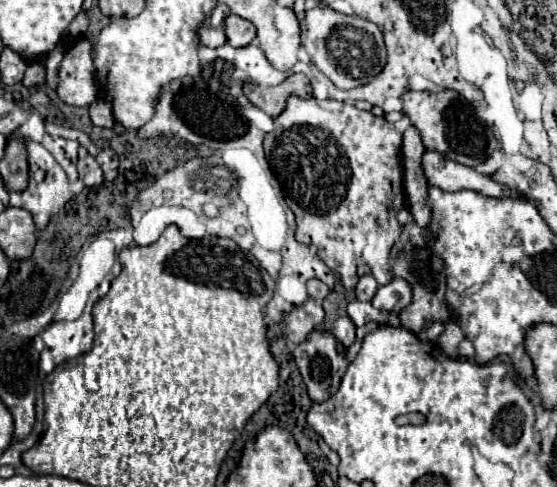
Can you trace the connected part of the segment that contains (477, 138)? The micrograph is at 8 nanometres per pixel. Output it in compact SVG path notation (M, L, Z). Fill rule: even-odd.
M443 89L439 93L435 93L435 91L405 91L401 95L401 101L403 101L403 115L407 115L413 123L413 127L417 127L417 131L421 133L421 141L423 141L425 149L437 151L443 157L447 157L451 161L457 161L461 165L475 167L477 163L485 161L491 155L491 151L497 147L497 139L493 137L487 123L477 117L475 107L463 95L459 95L453 89Z

